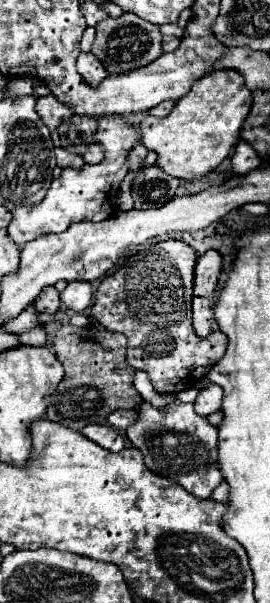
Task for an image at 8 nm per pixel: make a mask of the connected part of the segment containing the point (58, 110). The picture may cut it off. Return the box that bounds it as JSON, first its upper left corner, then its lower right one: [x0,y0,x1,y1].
[35,94,73,130]

